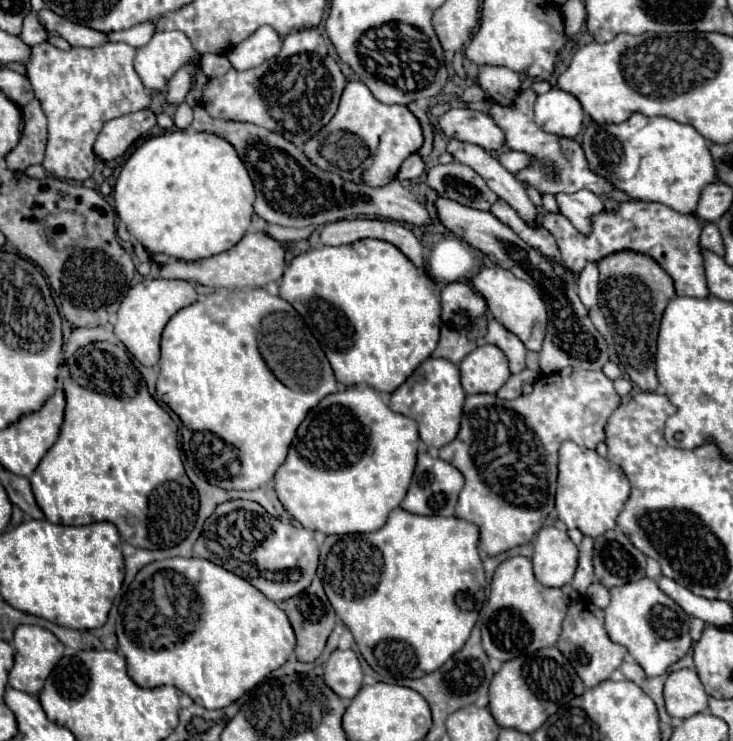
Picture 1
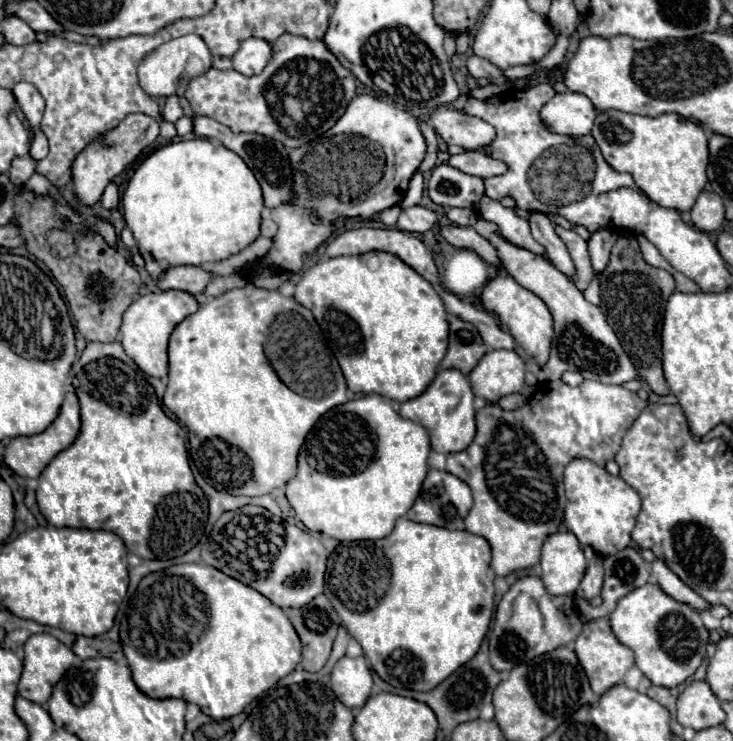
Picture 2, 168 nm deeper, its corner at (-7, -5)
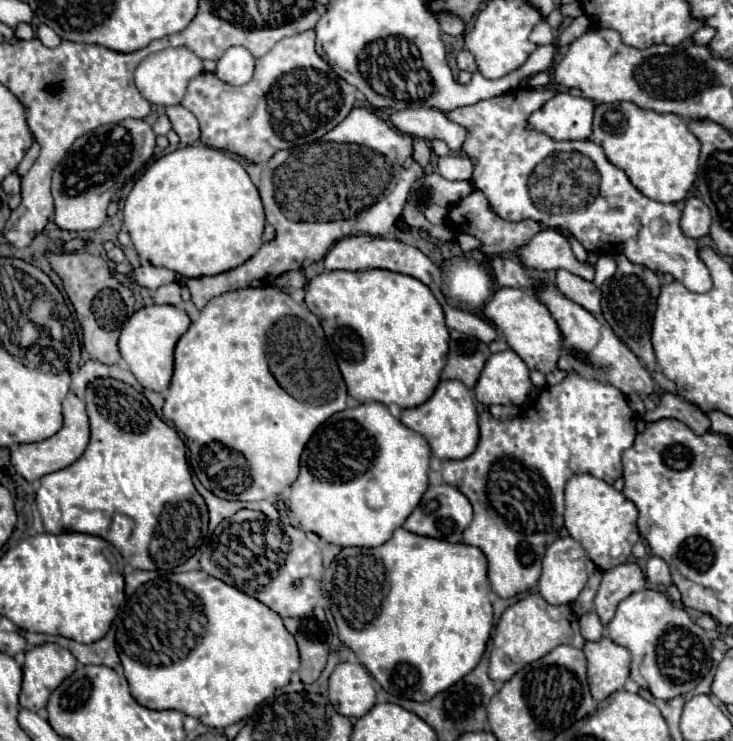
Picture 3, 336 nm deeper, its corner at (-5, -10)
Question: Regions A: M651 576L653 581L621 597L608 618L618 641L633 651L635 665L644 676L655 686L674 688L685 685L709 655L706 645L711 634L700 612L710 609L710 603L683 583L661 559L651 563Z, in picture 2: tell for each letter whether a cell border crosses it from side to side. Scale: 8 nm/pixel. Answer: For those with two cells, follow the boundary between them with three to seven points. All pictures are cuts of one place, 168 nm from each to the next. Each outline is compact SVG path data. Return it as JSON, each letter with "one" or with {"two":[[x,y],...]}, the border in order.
{"A":{"two":[[653,582],[675,600],[684,602],[699,612]]}}

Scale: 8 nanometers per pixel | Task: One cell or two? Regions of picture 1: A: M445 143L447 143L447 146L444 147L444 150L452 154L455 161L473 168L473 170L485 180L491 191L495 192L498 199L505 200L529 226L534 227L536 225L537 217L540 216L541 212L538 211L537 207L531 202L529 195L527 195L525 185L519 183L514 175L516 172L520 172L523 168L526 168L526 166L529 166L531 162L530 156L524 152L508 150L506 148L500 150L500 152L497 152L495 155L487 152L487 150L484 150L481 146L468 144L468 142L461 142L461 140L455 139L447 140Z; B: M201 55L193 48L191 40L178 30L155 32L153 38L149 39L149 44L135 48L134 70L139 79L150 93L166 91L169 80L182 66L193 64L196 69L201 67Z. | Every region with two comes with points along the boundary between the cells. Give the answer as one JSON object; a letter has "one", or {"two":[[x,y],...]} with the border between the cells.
{"A":{"two":[[496,154],[496,159],[513,175]]},"B":"one"}

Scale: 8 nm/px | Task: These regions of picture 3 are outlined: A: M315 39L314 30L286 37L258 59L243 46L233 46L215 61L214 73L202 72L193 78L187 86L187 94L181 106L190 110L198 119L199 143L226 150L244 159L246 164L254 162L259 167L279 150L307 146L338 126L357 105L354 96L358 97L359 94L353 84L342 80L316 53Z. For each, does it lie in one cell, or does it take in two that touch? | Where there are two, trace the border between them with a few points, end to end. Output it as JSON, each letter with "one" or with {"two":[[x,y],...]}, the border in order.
{"A":{"two":[[256,59],[252,77],[242,85],[227,83],[214,73]]}}

